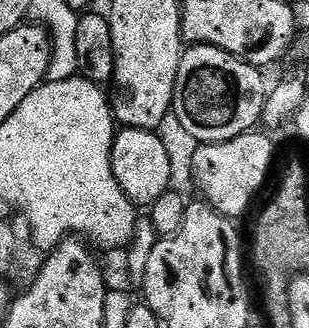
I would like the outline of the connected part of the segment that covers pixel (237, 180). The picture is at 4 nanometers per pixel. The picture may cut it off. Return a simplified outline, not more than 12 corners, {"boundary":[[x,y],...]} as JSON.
{"boundary":[[264,131],[195,146],[199,196],[224,217],[252,205],[272,169]]}

